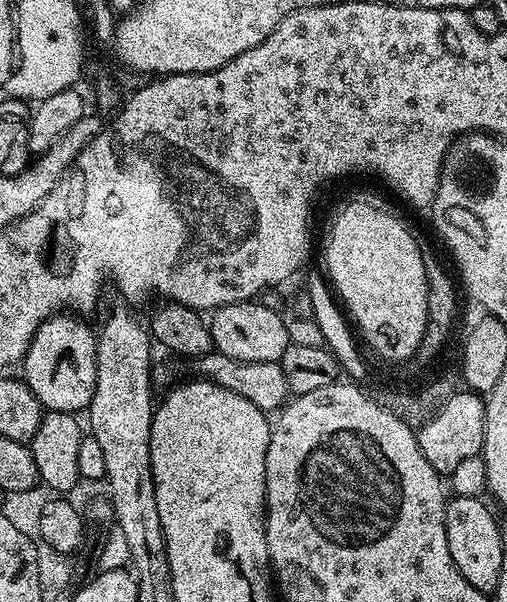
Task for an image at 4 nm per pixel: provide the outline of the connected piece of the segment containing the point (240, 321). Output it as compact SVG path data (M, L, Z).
M260 300L235 302L229 306L217 306L210 314L212 346L215 353L225 354L239 362L279 362L288 347L288 323L276 310L263 306Z

